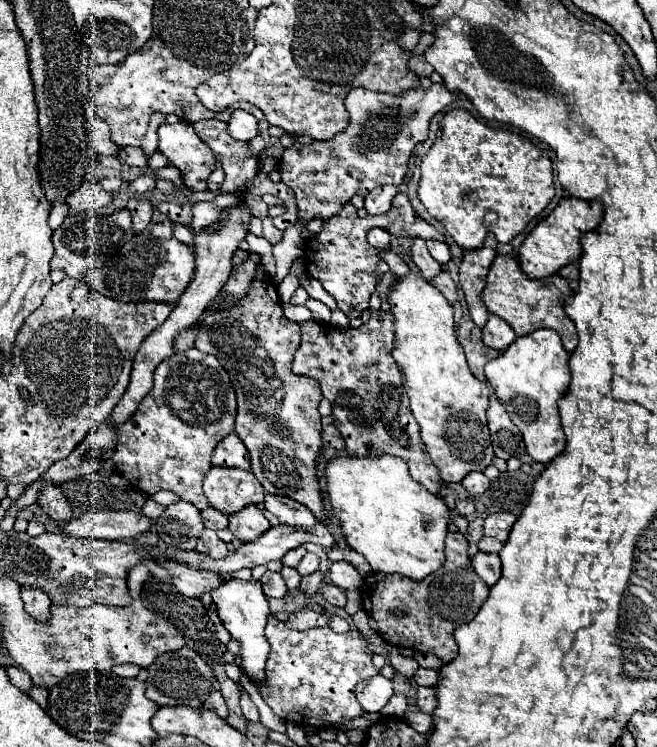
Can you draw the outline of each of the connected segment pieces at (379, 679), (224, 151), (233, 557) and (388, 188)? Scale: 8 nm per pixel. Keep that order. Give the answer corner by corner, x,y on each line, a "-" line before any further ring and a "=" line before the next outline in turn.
376,675
368,681
362,681
356,687
356,697
358,697
358,701
366,713
382,711
382,707
388,703
388,699
392,695
394,695
392,681
382,677
382,675
=
218,119
196,121
194,131
214,151
218,163
226,173
226,179
222,183
224,193
232,193
248,179
256,177
258,159
250,153
248,143
230,137
228,125
224,121
=
316,523
312,529
303,529
299,527
288,527
288,525
276,525
272,529
268,529
264,535
260,535
256,541
252,543
244,543
240,549
236,549
234,553
228,553
228,557
224,559
212,559
208,555
202,555
198,551
180,551
178,555
178,561
194,567
194,569
208,569
208,571
226,571
226,573
232,573
232,571
240,571
244,567
248,569
254,569
258,565
268,565
268,561
278,561
282,559
290,549
296,549
304,543
316,543
316,545
324,545
324,547
332,547
334,545
334,537
330,535
328,527
324,523
=
380,185
380,187
372,189
372,193
368,193
368,197
364,199
364,207
366,207
368,215
388,213
396,193
398,193
398,189
394,185

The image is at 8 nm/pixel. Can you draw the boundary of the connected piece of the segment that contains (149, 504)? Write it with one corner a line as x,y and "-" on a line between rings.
148,499
143,506
142,512
149,517
150,519
153,520
153,522
156,522
157,518
162,515
164,512
165,507
158,504
156,501
153,499

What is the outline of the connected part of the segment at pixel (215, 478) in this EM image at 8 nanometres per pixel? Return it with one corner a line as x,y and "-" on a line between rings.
212,467
204,477
204,495
214,509
232,515
246,505
260,503
264,499
264,487
252,471

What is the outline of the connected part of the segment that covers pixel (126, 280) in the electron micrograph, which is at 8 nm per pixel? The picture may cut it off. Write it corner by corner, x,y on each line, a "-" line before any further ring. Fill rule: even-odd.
142,231
134,235
130,243
126,243
126,255
120,257
120,265
106,265
102,269
92,269
86,275
86,283
110,297
114,301
124,303
140,303
140,301
156,301
156,303
176,303
182,291
194,277
194,253
188,245
178,239
158,239
150,231

